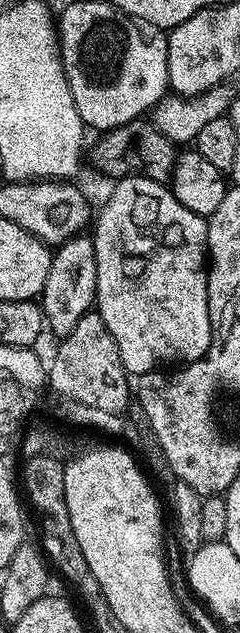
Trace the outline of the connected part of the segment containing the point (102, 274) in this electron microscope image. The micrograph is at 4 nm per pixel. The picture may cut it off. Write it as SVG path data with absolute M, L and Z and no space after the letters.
M137 176L122 177L114 184L117 186L109 202L102 207L101 214L96 214L97 230L91 233L97 260L95 311L115 339L125 372L130 375L152 373L164 361L199 361L213 343L213 324L209 318L209 226L206 218L183 207L172 188L154 181L152 176Z

